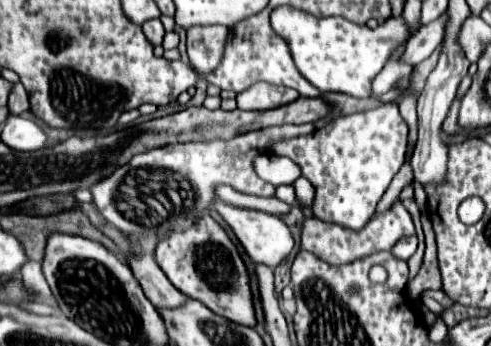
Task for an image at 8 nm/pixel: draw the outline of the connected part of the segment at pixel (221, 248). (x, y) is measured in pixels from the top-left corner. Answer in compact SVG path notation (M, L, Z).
M203 213L187 231L173 231L155 247L155 261L167 279L187 297L201 301L213 313L239 325L255 325L255 309L251 301L249 275L233 241L221 225Z

